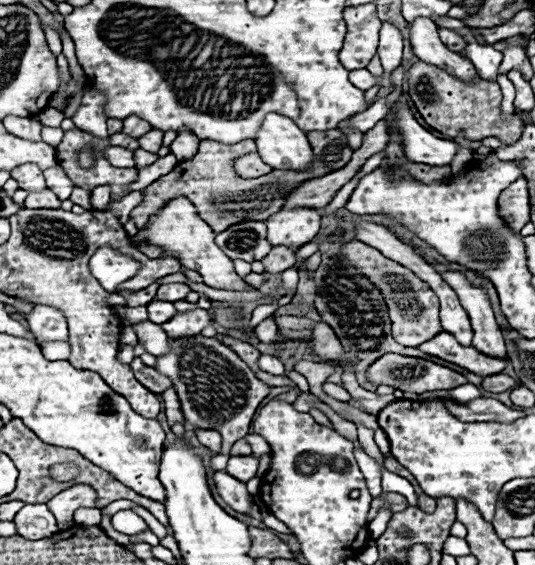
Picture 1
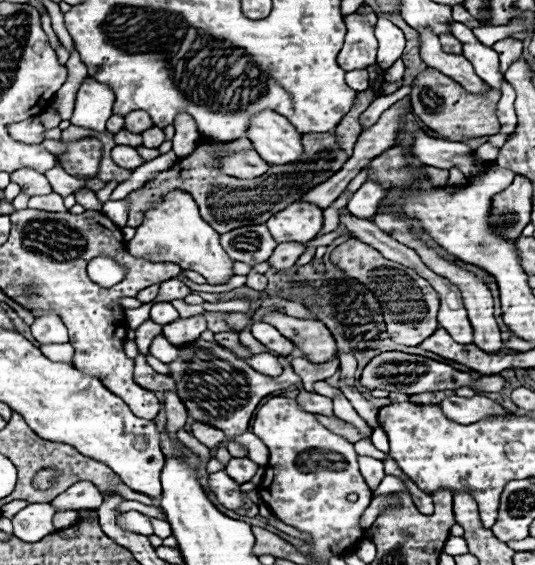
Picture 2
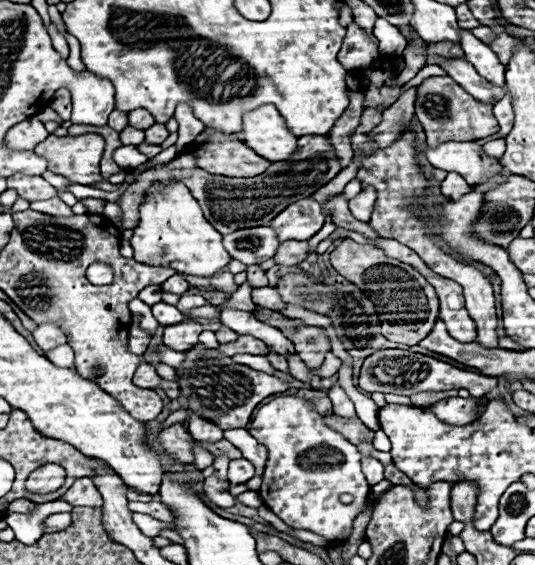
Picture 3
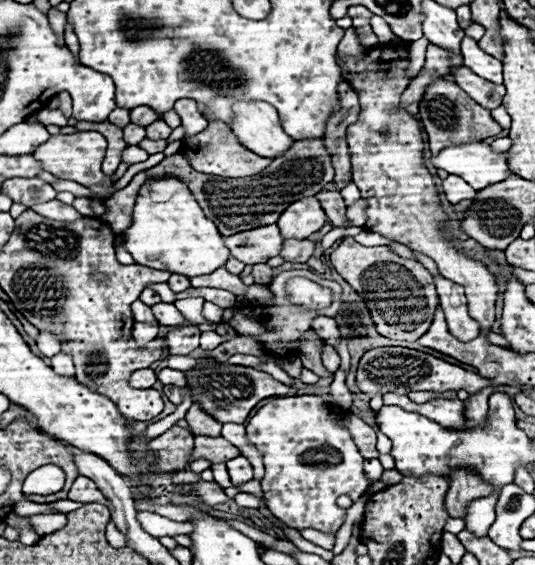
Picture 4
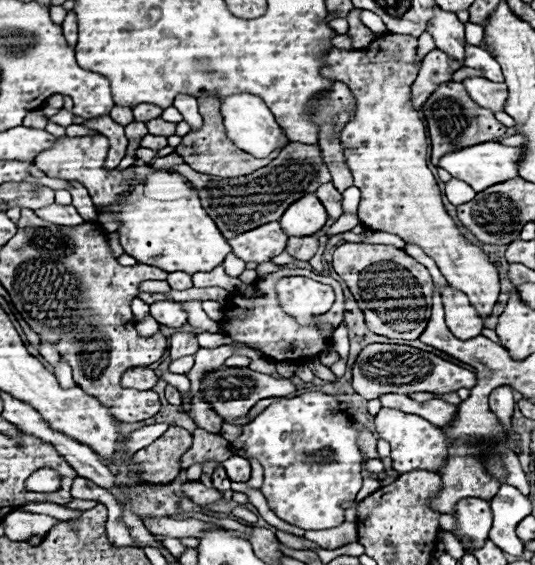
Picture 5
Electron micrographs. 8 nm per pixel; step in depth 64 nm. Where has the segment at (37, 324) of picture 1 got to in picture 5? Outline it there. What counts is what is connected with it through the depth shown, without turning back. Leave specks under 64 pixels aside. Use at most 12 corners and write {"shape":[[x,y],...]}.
{"shape":[[40,342],[42,354],[52,366],[60,358],[56,346]]}

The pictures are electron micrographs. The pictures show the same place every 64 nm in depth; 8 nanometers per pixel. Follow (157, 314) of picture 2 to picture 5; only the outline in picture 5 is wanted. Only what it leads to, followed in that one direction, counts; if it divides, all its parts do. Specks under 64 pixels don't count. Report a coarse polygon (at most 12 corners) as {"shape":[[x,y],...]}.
{"shape":[[162,300],[150,304],[158,324],[182,328],[188,314],[180,302]]}

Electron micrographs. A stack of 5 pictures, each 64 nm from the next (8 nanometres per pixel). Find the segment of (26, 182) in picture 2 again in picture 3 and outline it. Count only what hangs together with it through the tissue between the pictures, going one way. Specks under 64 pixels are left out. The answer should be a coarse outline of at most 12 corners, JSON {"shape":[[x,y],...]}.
{"shape":[[14,174],[8,188],[18,196],[42,200],[58,194],[42,176]]}

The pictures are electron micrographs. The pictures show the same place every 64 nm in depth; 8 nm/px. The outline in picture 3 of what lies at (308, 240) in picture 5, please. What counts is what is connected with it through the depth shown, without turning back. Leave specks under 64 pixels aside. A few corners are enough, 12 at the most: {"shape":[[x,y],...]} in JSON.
{"shape":[[288,240],[278,246],[278,266],[296,266],[308,254],[308,242]]}

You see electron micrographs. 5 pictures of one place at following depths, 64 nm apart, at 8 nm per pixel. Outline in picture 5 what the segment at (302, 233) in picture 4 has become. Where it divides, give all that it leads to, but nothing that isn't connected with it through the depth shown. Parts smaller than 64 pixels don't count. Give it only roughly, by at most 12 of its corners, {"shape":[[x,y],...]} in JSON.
{"shape":[[316,196],[280,218],[286,236],[316,234],[328,216]]}

